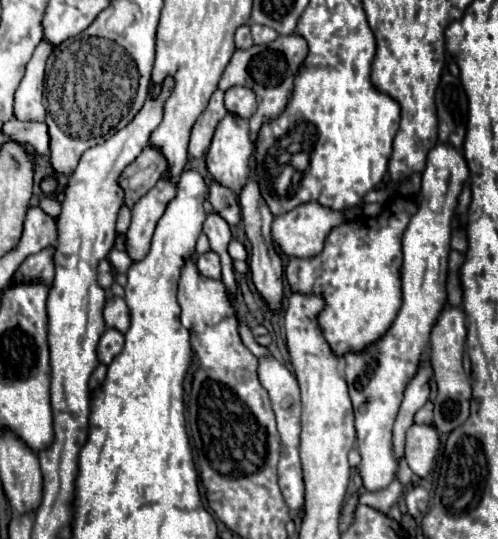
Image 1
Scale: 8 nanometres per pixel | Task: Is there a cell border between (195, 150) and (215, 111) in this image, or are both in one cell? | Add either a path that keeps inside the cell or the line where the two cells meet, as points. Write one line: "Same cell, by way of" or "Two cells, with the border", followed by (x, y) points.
Same cell, by way of (205, 131)

